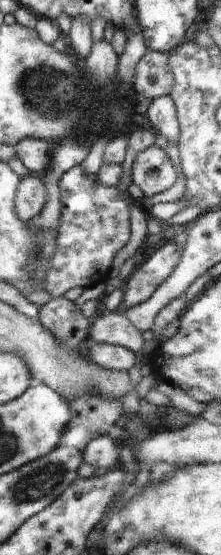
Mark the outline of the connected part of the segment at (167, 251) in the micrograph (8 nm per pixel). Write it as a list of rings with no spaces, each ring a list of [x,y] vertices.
[[[169,241],[156,250],[140,269],[136,269],[134,275],[127,277],[122,312],[145,302],[154,293],[178,265],[182,249],[180,241]]]

